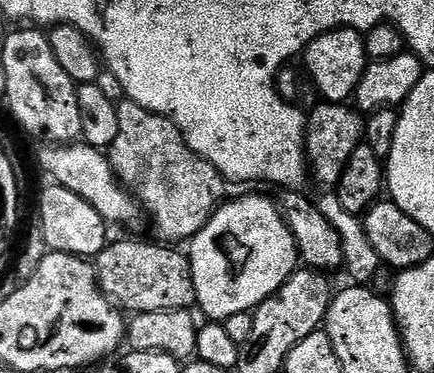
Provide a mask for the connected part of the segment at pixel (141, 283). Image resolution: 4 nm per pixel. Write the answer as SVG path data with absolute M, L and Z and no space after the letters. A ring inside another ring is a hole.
M112 241L93 260L95 279L104 296L131 314L191 310L196 300L190 257L182 249L155 242Z

